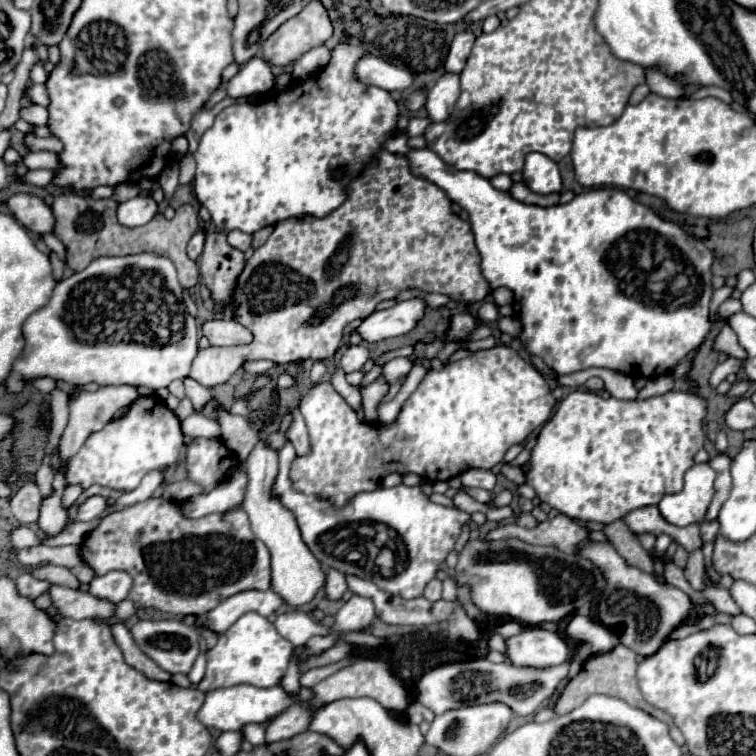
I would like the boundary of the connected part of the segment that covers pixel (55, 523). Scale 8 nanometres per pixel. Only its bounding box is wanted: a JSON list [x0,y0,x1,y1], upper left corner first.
[38,468,66,536]

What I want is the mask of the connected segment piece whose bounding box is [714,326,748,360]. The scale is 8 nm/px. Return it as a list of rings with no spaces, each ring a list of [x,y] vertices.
[[[726,326],[724,332],[720,332],[718,340],[714,342],[714,348],[726,352],[728,356],[736,356],[736,358],[744,358],[744,360],[748,356],[748,352],[744,352],[744,348],[740,348],[740,344],[736,340],[736,332],[732,332],[730,326]]]

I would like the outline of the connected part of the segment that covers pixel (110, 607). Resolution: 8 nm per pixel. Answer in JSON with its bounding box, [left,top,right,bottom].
[50,586,116,620]

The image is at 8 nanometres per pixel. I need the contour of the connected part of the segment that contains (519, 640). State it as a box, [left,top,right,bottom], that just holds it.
[506,628,568,668]

